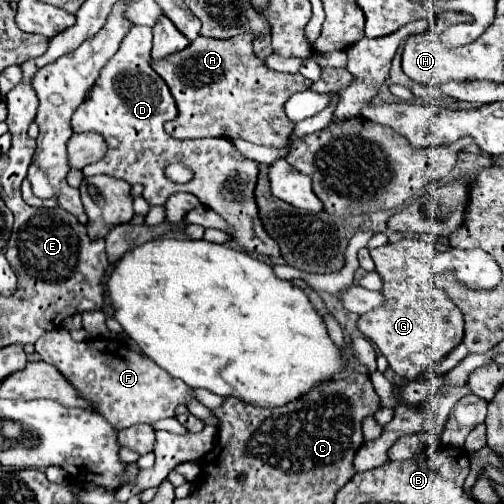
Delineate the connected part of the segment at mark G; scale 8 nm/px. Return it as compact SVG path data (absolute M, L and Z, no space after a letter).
M404 238L388 242L370 254L376 262L376 272L384 282L380 294L386 296L386 306L378 306L378 310L362 314L358 318L358 330L376 344L390 368L406 380L416 380L420 374L430 370L464 338L462 312L444 290L434 286L434 278L450 268L456 270L460 282L468 288L492 288L502 278L494 258L490 258L490 254L482 254L482 250L452 248L436 252L426 240Z

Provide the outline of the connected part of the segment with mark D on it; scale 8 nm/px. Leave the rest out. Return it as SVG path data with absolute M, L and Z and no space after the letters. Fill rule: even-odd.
M132 26L130 32L126 34L126 38L120 44L120 50L114 54L114 58L100 72L100 78L94 84L92 96L86 102L82 102L80 108L74 112L74 116L72 116L72 130L74 132L98 132L98 134L104 136L104 140L108 145L107 154L103 159L83 168L84 177L105 174L112 176L112 178L126 180L128 184L142 184L144 186L142 198L150 206L164 204L168 200L168 196L176 194L176 192L194 194L200 200L200 204L204 204L206 208L212 208L216 214L220 214L234 228L234 240L240 246L244 246L246 252L256 252L256 254L266 254L270 258L278 258L280 248L270 238L270 234L266 234L266 230L262 226L262 220L258 220L258 206L254 202L254 186L256 186L256 178L258 178L258 162L244 158L236 150L232 140L228 140L228 138L178 140L178 138L172 138L172 136L168 136L164 132L164 122L174 120L178 116L178 108L176 108L176 102L174 102L166 82L150 66L150 60L152 60L150 50L152 50L152 28L148 28L148 26ZM172 162L180 162L180 164L192 168L192 172L194 172L192 182L188 182L184 186L176 186L176 184L168 182L164 178L164 166L172 164Z

